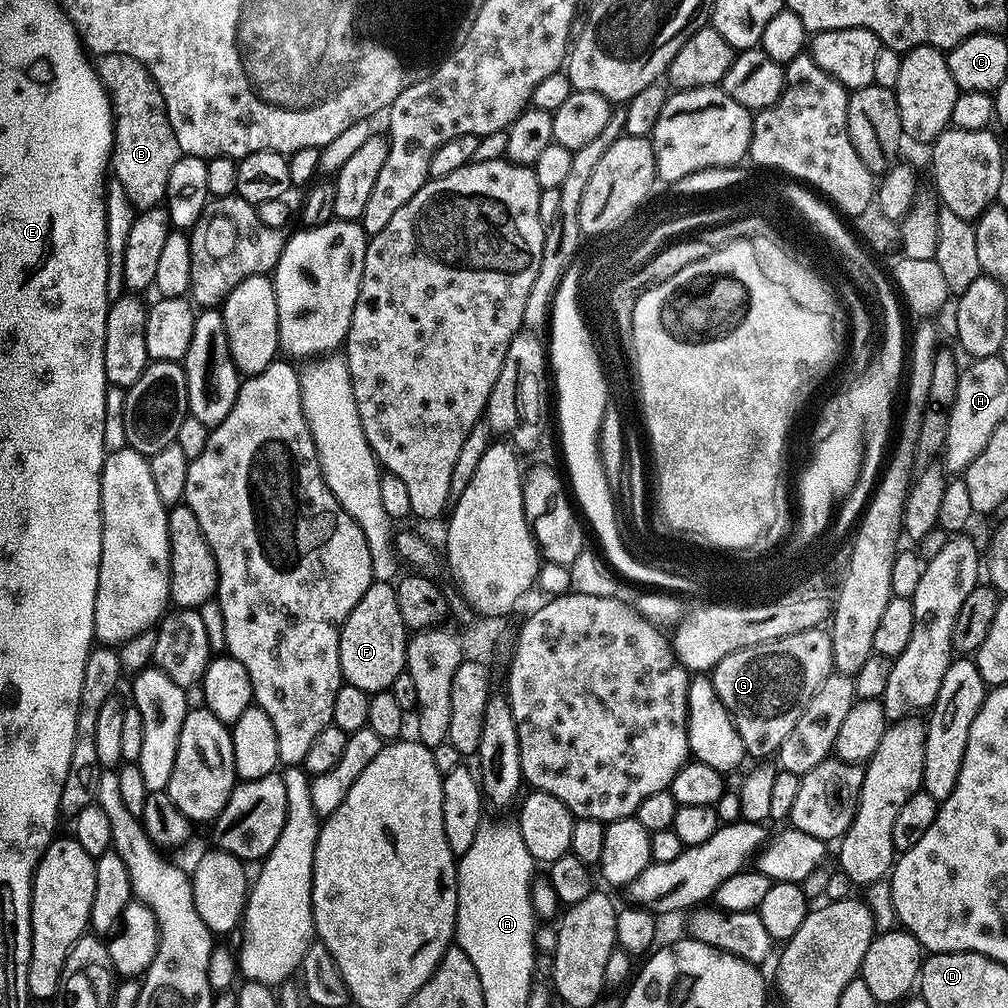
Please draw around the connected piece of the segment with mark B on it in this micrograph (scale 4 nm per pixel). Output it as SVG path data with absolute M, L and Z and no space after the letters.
M114 54L102 65L100 83L112 102L114 117L114 143L110 161L114 180L116 176L136 210L163 205L168 194L170 170L174 170L174 162L178 162L182 155L172 133L168 114L160 109L160 104L156 104L156 92L152 92L152 84L148 84L147 76L141 72L140 66Z

